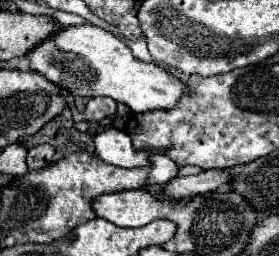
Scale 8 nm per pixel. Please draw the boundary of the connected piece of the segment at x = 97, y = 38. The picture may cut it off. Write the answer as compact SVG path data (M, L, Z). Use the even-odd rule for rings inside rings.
M83 23L61 27L53 37L47 37L35 49L27 51L29 69L41 73L55 85L81 97L113 97L125 103L133 113L173 107L185 93L185 85L153 63L137 61L131 49L113 33Z

